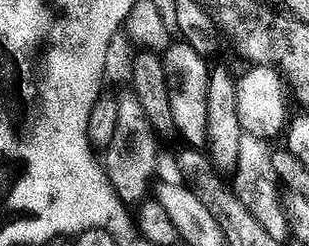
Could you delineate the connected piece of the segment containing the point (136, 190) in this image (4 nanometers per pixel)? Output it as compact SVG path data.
M127 95L124 98L121 96L116 106L118 107L118 124L114 127L114 139L110 139L110 143L102 149L104 173L110 179L112 189L120 201L140 203L149 196L154 185L152 176L156 173L156 135L158 133L135 96Z

